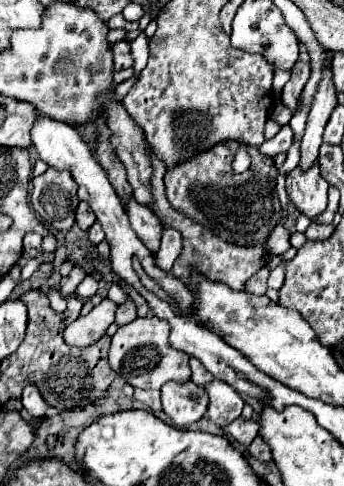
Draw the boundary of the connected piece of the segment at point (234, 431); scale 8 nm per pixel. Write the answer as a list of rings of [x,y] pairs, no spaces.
[[[238,417],[238,419],[234,419],[230,425],[226,425],[222,429],[224,429],[226,435],[230,435],[232,439],[236,439],[238,443],[250,445],[252,439],[258,435],[260,425],[258,425],[256,419],[242,419],[242,417]]]

